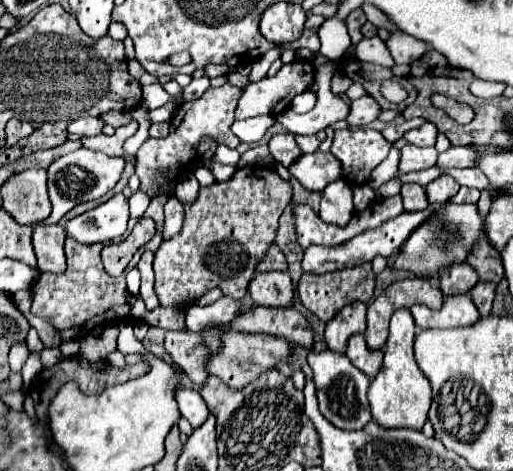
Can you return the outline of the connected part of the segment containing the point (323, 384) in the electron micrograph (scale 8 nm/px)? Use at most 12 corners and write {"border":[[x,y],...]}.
{"border":[[329,349],[309,353],[319,411],[345,431],[371,421],[369,379]]}

